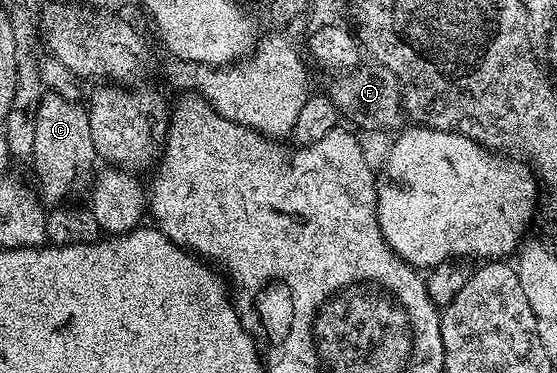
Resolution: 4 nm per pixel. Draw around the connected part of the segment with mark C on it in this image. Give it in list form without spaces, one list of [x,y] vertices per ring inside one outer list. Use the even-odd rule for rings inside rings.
[[[53,93],[45,94],[38,105],[34,149],[30,157],[32,161],[36,161],[36,167],[40,170],[38,194],[45,204],[63,204],[71,200],[68,198],[75,191],[82,190],[84,186],[85,190],[94,175],[92,162],[97,162],[98,159],[85,104]]]

